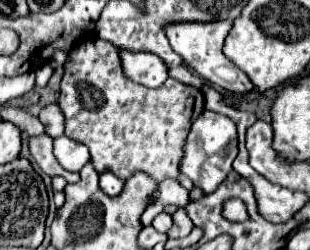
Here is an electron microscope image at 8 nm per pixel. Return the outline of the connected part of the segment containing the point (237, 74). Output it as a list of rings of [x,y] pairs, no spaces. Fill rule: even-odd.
[[[179,21],[179,23],[165,25],[165,35],[167,35],[173,51],[183,57],[187,67],[191,67],[197,75],[201,75],[209,83],[223,87],[229,93],[243,95],[243,93],[249,93],[253,89],[253,85],[251,85],[249,77],[241,69],[231,65],[231,61],[227,61],[227,57],[221,51],[223,41],[225,41],[229,31],[231,31],[231,21],[209,21],[209,23]]]

